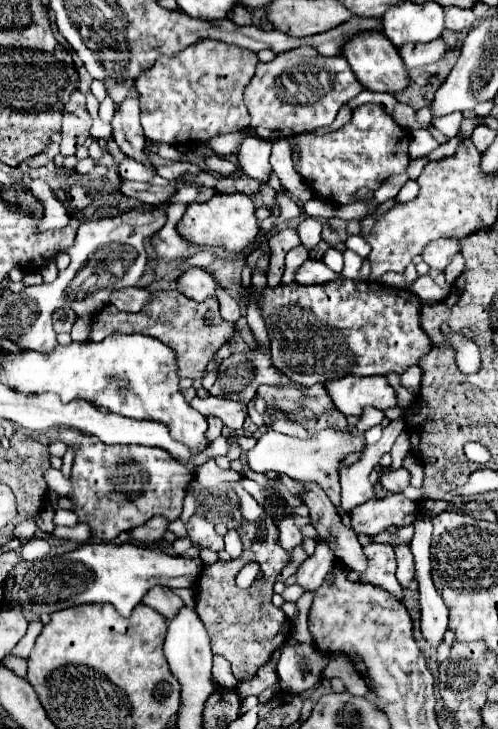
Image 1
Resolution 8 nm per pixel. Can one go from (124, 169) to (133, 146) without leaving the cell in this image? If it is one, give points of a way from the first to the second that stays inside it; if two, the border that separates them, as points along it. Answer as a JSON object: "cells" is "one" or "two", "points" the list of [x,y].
{"cells":"two","points":[[126,157],[132,158],[133,160],[136,160],[137,162],[144,164],[145,166],[152,167]]}

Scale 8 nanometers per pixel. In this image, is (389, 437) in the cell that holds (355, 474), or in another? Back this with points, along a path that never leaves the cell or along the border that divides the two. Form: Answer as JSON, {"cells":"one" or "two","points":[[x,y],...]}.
{"cells":"one","points":[[371,456]]}

